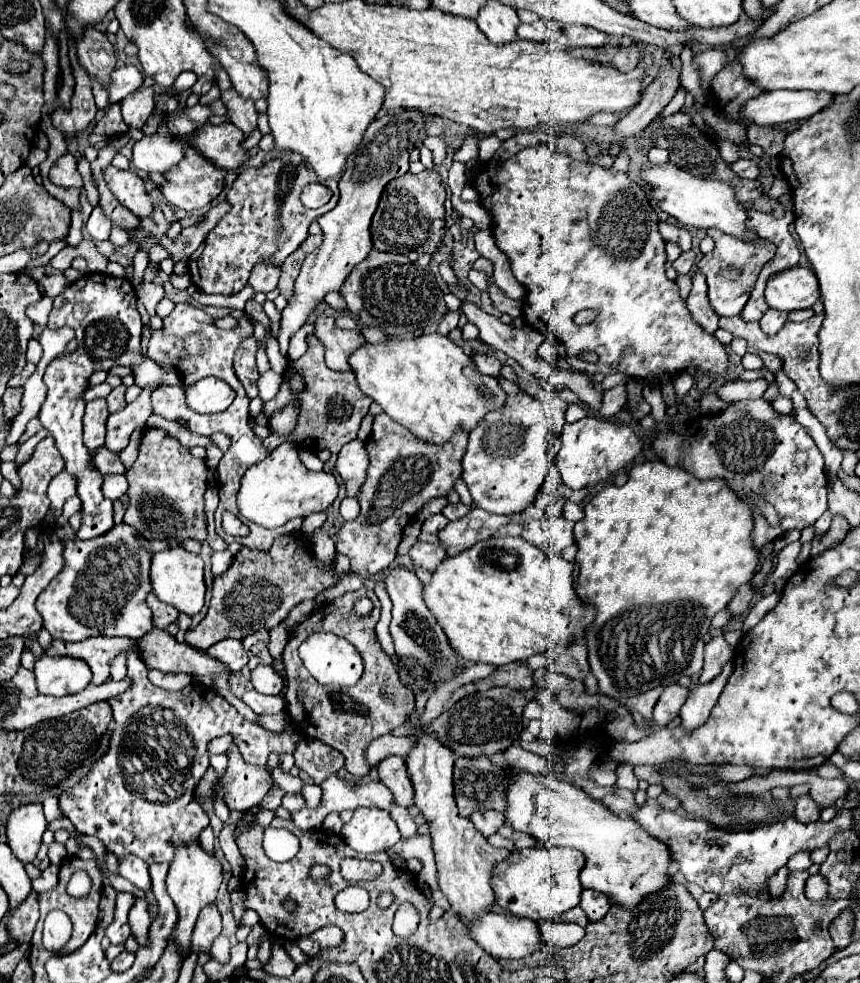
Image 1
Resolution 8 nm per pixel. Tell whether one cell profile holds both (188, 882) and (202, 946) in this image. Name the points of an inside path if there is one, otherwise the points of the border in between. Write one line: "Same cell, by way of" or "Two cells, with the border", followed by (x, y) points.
Two cells, with the border (192, 951), (192, 936), (194, 933), (196, 922), (200, 917), (200, 912), (202, 912), (202, 910), (204, 908), (207, 908), (209, 905), (215, 904)

